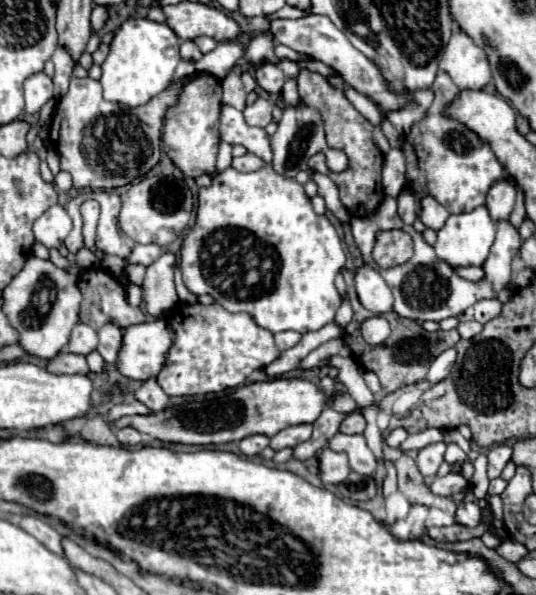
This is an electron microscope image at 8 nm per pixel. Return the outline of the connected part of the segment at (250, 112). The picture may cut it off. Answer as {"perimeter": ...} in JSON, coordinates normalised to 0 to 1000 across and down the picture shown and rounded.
{"perimeter":[[[481,165],[470,178],[455,182],[455,202],[463,212],[500,212],[507,205],[507,175],[493,165]]]}

